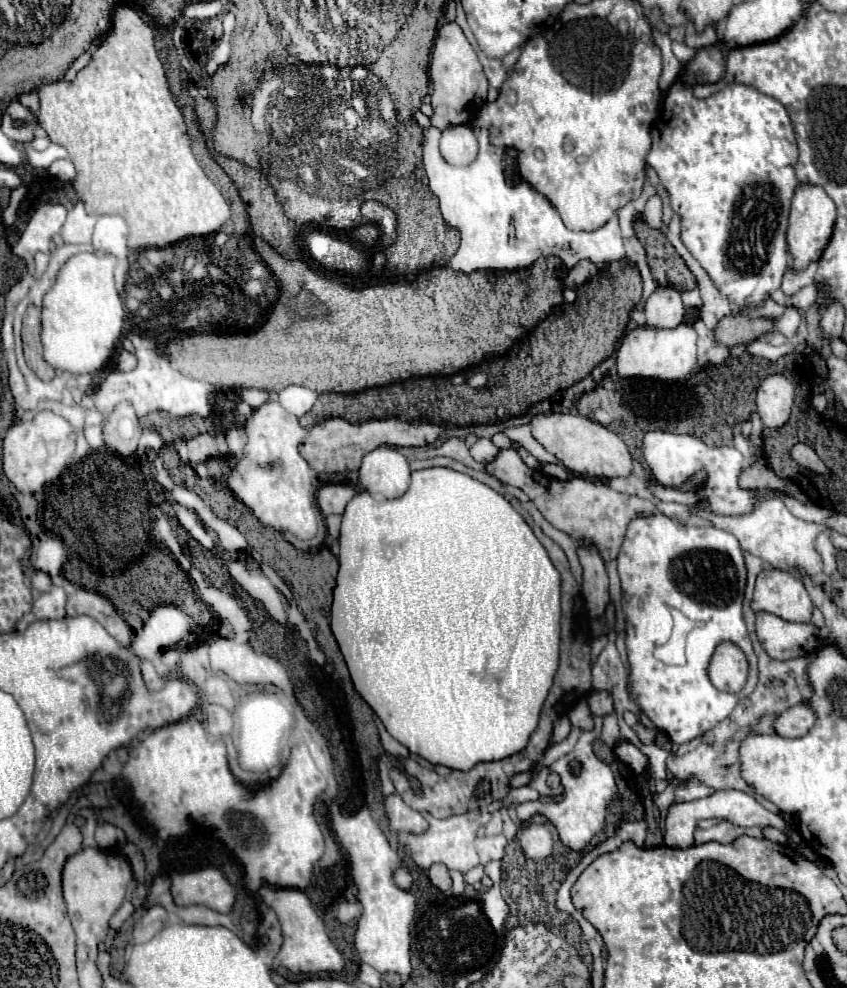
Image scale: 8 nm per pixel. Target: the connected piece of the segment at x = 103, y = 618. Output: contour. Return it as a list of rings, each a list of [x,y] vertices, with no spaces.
[[[77,589],[67,599],[67,615],[89,615],[97,619],[121,645],[131,645],[131,627],[117,615],[113,603],[93,591]]]

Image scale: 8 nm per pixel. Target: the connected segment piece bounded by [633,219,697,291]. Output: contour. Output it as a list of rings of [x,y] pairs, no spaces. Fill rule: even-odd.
[[[637,219],[633,229],[647,251],[647,261],[657,285],[673,287],[677,291],[687,291],[697,285],[693,273],[687,269],[685,261],[677,255],[663,231],[651,229],[643,219]]]

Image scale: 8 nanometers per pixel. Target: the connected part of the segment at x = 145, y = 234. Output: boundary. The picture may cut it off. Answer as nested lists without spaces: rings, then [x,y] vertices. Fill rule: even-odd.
[[[117,5],[113,9],[111,29],[95,47],[89,65],[83,67],[73,81],[61,79],[37,91],[41,103],[37,123],[47,131],[52,143],[65,147],[62,158],[73,161],[77,169],[73,187],[81,193],[87,213],[123,217],[129,225],[131,249],[169,247],[185,237],[209,235],[219,231],[229,219],[225,197],[215,183],[207,179],[203,165],[193,153],[193,141],[182,114],[192,112],[183,112],[169,89],[165,67],[155,49],[153,25],[137,7]]]

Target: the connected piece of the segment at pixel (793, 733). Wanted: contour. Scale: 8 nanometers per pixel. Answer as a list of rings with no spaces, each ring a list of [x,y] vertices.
[[[801,703],[781,713],[781,717],[775,717],[773,729],[781,737],[803,737],[813,727],[813,721],[815,721],[813,711],[805,703]]]

